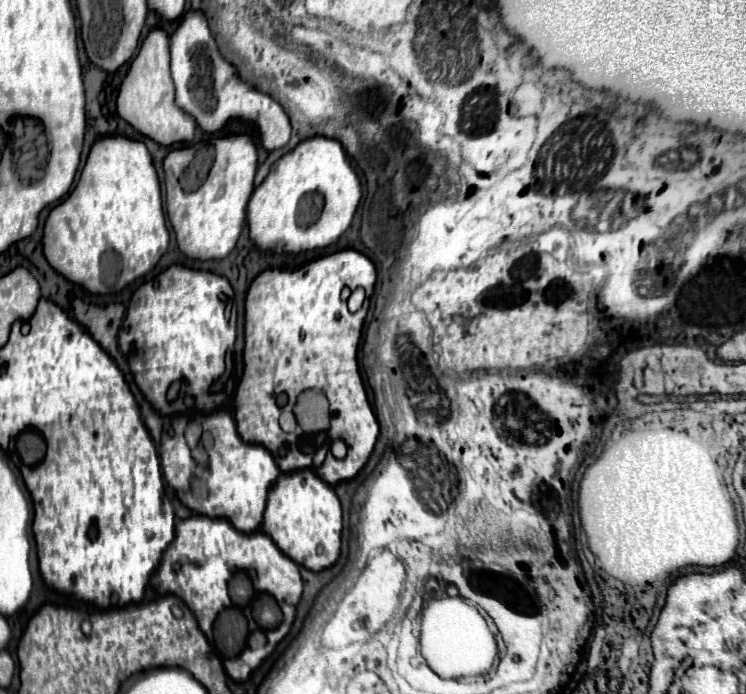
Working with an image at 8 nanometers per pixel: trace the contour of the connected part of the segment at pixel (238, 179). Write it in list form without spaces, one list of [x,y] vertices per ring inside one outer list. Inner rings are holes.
[[[227,134],[217,138],[217,158],[205,184],[197,192],[183,192],[179,186],[181,172],[189,166],[187,148],[171,150],[165,160],[165,188],[167,188],[167,216],[177,236],[179,250],[195,260],[225,258],[237,244],[245,224],[247,202],[253,192],[257,170],[257,146],[251,134]]]

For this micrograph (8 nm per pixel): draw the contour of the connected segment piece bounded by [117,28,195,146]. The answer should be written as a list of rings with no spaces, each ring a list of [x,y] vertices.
[[[153,28],[131,62],[117,96],[117,112],[127,120],[139,134],[153,138],[159,144],[175,144],[193,140],[195,120],[175,104],[175,88],[169,72],[169,38],[161,28]]]

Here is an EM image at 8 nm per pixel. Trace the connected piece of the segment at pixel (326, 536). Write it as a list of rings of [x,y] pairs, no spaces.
[[[311,468],[281,474],[269,490],[261,530],[297,564],[319,572],[333,566],[341,548],[341,504],[333,488]]]

